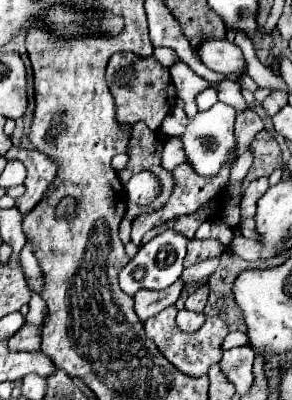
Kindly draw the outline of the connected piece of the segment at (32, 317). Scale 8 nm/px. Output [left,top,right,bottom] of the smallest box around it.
[25,290,45,326]

